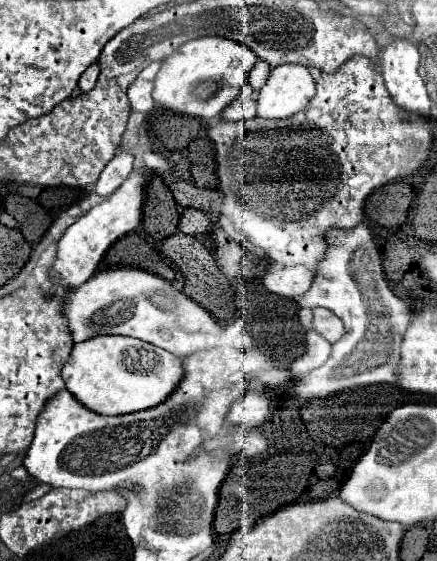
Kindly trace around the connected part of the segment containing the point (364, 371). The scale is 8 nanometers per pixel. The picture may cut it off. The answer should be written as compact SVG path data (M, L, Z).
M365 223L353 229L329 229L325 233L327 253L319 263L311 289L297 299L305 307L325 307L345 323L345 335L333 343L329 359L297 381L295 393L301 399L327 397L343 389L355 389L375 383L395 383L399 347L407 323L409 307L397 299L383 279L381 255Z

